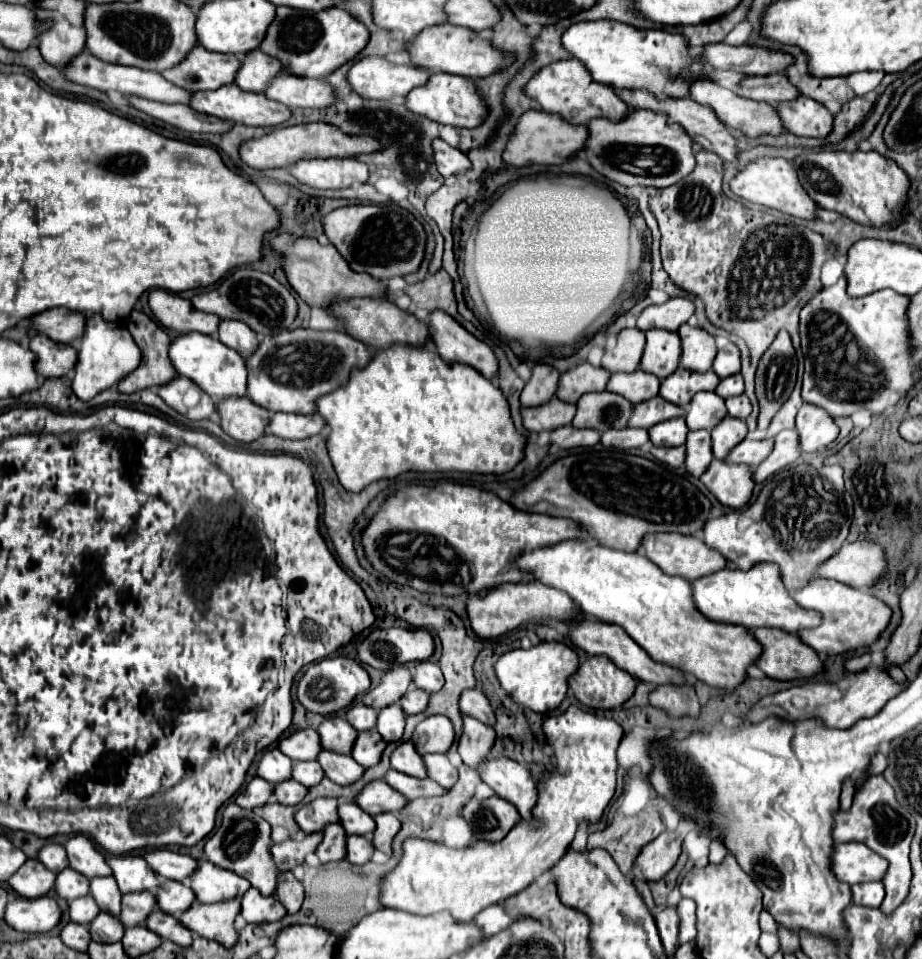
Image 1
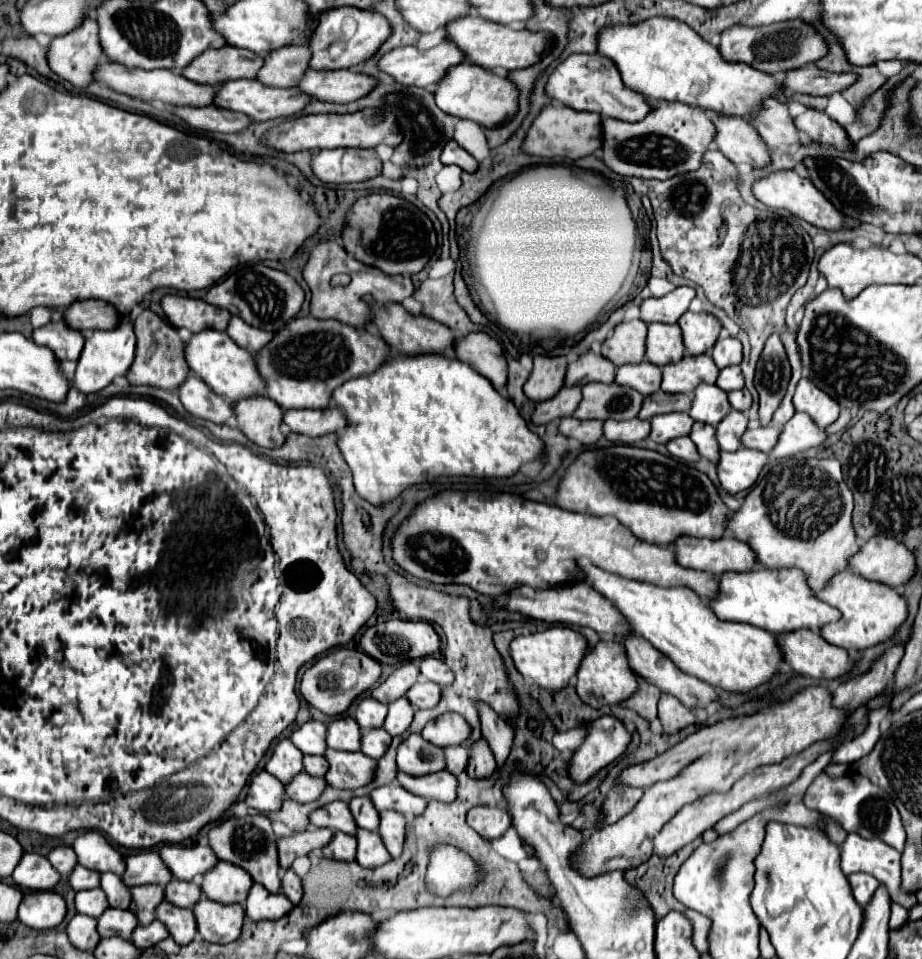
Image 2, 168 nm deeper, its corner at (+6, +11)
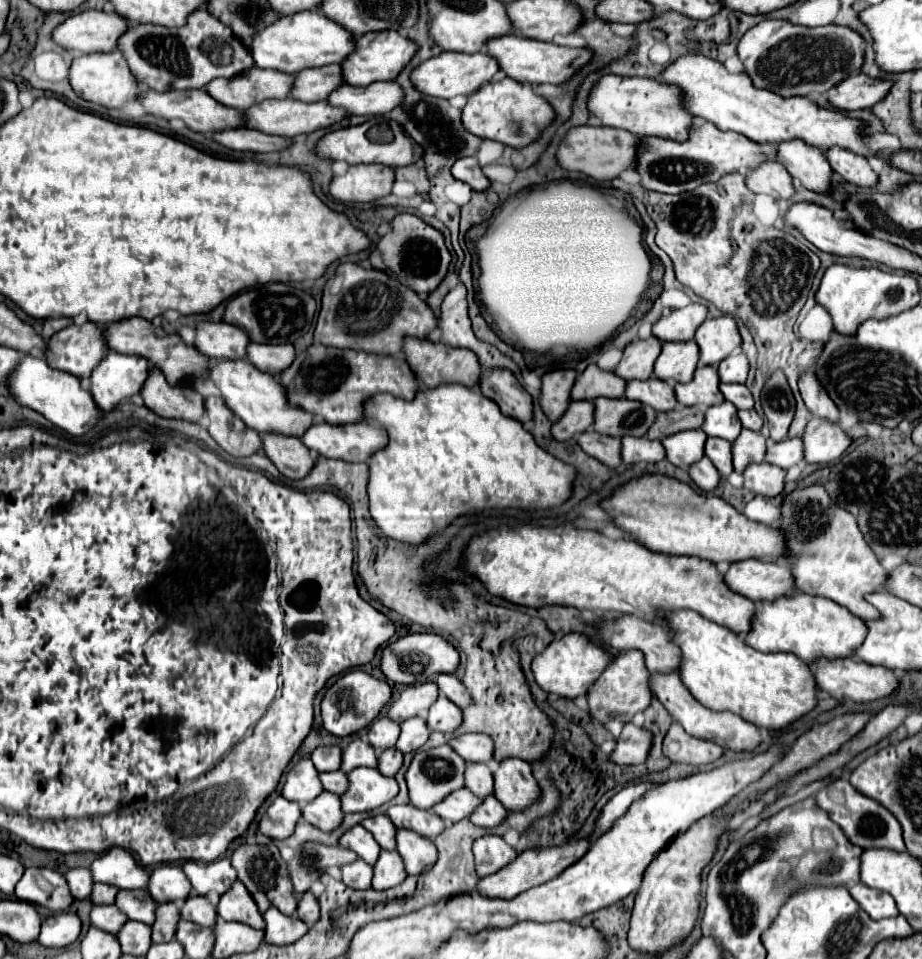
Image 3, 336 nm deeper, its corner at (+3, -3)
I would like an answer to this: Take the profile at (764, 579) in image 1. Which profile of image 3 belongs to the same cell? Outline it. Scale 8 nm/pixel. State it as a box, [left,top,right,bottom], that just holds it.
[742,593,866,663]

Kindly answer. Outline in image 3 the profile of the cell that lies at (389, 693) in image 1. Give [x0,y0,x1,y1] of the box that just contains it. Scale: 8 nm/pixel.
[388,683,438,723]

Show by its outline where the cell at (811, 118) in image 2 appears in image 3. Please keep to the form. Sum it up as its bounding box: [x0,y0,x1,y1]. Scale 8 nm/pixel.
[824,147,878,187]

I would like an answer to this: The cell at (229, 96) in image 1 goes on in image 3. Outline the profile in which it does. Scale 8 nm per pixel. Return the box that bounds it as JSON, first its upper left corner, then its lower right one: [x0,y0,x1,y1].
[244,97,346,137]

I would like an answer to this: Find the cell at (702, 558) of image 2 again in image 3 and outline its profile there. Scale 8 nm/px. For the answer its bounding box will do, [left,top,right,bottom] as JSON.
[724,559,794,601]

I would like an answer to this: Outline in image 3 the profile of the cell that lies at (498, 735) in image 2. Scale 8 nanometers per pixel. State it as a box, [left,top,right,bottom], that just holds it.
[494,757,540,811]

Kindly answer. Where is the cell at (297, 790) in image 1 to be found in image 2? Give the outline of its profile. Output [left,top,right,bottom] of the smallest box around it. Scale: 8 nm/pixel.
[285,773,327,803]

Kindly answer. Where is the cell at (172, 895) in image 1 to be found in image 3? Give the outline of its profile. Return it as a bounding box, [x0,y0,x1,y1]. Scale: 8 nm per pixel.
[180,897,216,927]

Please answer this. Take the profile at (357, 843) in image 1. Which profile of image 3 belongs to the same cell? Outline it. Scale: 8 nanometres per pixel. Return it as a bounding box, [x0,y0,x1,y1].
[372,851,406,891]

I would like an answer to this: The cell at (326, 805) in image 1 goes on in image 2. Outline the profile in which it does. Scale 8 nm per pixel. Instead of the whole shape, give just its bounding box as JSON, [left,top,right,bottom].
[311,801,357,835]

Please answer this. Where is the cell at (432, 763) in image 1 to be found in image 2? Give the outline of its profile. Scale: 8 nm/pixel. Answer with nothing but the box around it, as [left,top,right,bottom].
[447,745,469,775]

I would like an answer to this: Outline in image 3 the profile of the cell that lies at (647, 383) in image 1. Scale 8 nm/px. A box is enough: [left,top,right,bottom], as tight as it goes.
[626,377,676,411]

